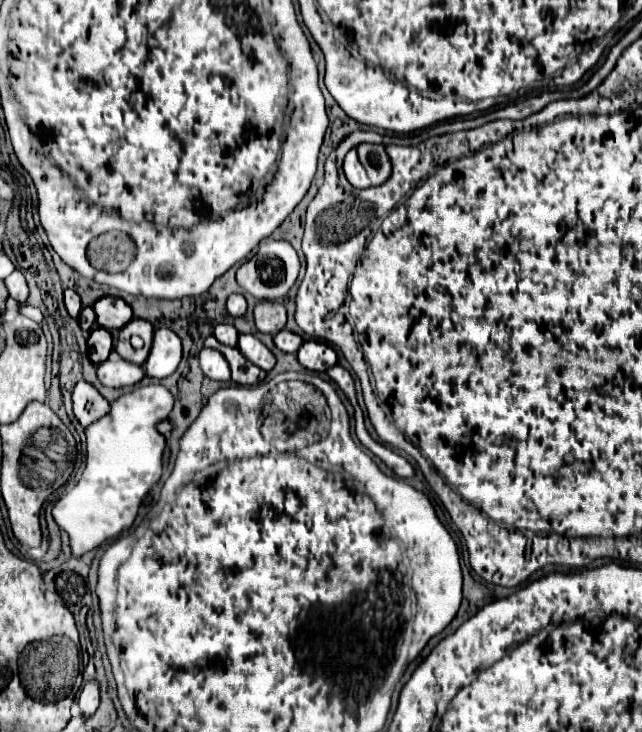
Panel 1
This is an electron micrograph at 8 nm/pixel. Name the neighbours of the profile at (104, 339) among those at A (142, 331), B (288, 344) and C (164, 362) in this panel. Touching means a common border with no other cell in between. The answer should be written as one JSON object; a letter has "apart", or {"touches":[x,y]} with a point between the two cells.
{"A":{"touches":[113,342]},"B":"apart","C":"apart"}

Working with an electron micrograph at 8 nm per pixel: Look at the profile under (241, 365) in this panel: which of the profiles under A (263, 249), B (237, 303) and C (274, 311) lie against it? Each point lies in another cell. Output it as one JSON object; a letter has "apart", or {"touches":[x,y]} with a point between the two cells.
{"A":"apart","B":"apart","C":"apart"}

